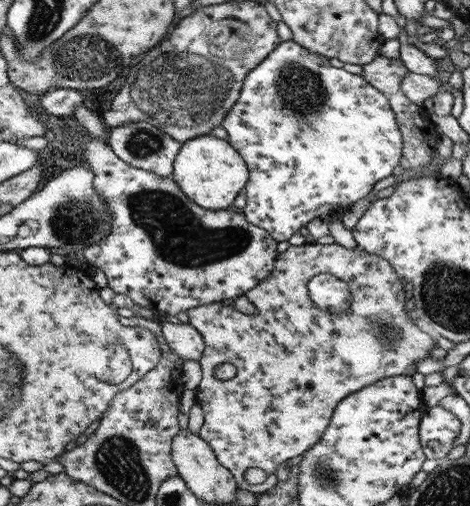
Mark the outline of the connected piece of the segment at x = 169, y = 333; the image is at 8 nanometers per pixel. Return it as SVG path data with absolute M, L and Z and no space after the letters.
M159 322L168 348L184 361L198 361L203 353L203 340L188 323Z

